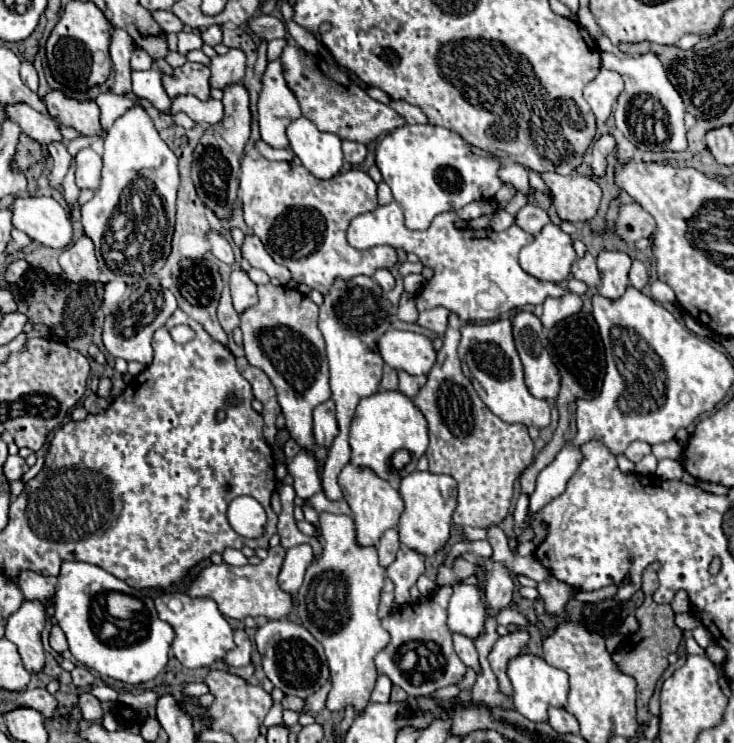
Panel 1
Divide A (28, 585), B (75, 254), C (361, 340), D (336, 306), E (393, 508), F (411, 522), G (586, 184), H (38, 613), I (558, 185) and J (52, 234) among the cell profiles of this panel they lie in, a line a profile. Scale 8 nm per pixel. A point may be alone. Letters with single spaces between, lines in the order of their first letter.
A
B
C D
E
F
G I
H
J

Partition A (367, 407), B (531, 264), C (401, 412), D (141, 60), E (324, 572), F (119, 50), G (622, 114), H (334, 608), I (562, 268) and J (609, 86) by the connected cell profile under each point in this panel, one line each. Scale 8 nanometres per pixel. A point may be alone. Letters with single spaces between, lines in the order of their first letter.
A C
B I
D
E H
F
G
J

